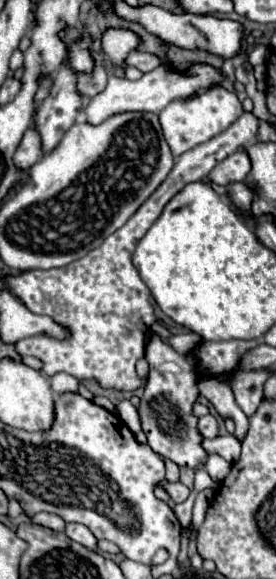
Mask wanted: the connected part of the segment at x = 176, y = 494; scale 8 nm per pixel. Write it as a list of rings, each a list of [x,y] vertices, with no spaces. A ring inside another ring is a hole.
[[[162,479],[162,481],[158,483],[158,487],[162,487],[162,489],[170,495],[170,499],[172,499],[174,503],[182,503],[182,501],[190,495],[190,489],[188,489],[186,485],[182,485],[182,483],[172,483],[172,481],[168,481],[168,479]]]

